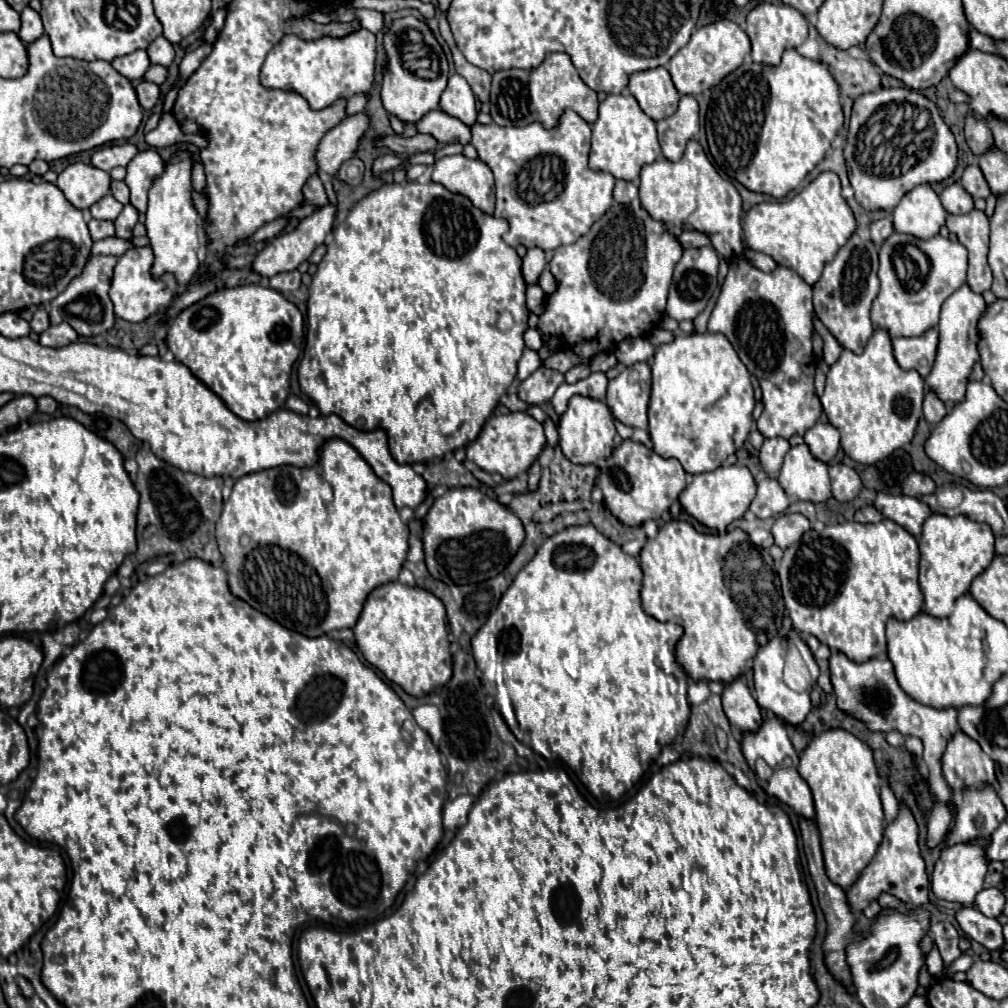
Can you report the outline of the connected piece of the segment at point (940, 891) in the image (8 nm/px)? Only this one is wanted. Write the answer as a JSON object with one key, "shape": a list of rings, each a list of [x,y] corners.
{"shape":[[[956,844],[952,848],[942,850],[942,854],[934,866],[934,874],[932,874],[932,892],[936,894],[936,898],[948,900],[948,902],[958,902],[964,908],[974,906],[974,898],[982,890],[984,876],[986,876],[984,850],[974,844]]]}

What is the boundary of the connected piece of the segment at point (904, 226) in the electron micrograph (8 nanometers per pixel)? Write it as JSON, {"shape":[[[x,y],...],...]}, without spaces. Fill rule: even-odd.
{"shape":[[[922,184],[904,194],[892,212],[892,224],[896,232],[928,240],[938,234],[946,222],[946,216],[948,214],[942,208],[938,194],[928,184]]]}

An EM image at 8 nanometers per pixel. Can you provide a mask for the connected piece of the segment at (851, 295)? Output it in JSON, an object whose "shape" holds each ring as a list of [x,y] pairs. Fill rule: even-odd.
{"shape":[[[854,234],[836,254],[836,258],[824,266],[822,278],[814,284],[814,312],[822,320],[822,324],[830,330],[830,334],[838,340],[838,344],[854,354],[860,354],[874,334],[874,326],[870,322],[870,308],[874,298],[878,296],[878,250],[872,240],[864,240]]]}

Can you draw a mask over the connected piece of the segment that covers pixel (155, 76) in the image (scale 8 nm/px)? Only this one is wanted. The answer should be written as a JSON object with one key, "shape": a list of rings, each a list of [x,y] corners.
{"shape":[[[150,66],[144,74],[144,80],[148,82],[154,82],[154,84],[162,84],[166,80],[166,68],[164,66]]]}

